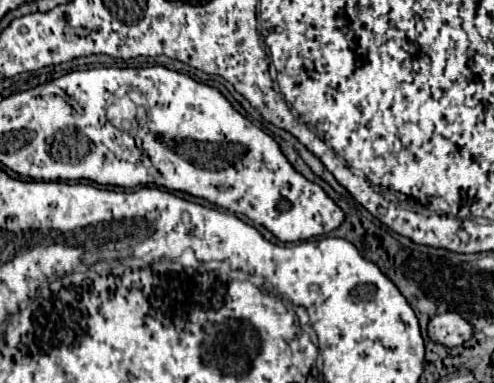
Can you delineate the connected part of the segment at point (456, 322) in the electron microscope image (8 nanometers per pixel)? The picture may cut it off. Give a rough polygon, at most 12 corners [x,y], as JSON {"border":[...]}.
{"border":[[458,312],[430,320],[428,334],[444,346],[460,346],[474,326]]}

